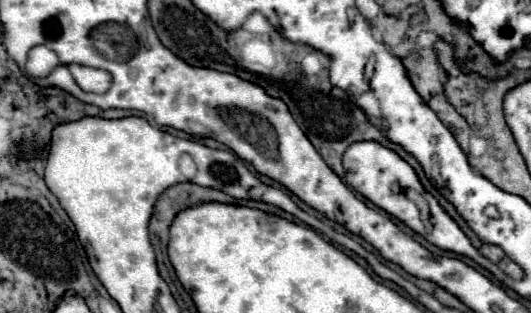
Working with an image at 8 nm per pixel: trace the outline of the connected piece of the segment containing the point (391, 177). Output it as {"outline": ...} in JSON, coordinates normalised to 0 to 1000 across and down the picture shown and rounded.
{"outline":[[[670,450],[648,489],[648,546],[652,546],[648,572],[655,591],[663,591],[678,623],[685,623],[708,661],[723,668],[738,693],[765,712],[776,738],[795,751],[814,783],[885,821],[923,869],[925,853],[938,853],[885,776],[874,738],[863,725],[863,712],[829,661],[821,629],[798,604],[798,591],[787,572],[787,553],[746,482],[723,470],[712,450]]]}

